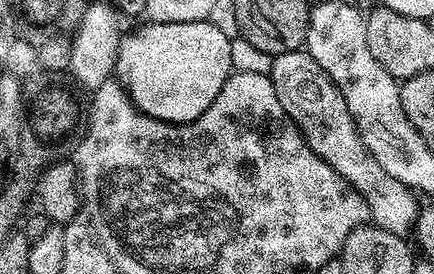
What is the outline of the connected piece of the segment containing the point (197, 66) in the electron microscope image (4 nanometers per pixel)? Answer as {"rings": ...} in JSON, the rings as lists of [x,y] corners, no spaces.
{"rings":[[[212,21],[146,24],[122,38],[117,50],[116,78],[143,113],[168,123],[195,121],[219,97],[219,89],[234,72],[232,38],[224,36]]]}

